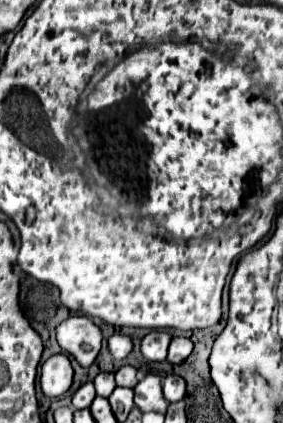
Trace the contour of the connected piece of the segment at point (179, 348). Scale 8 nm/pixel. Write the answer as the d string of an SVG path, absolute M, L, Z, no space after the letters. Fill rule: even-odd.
M176 337L176 339L172 339L170 349L168 349L168 361L172 365L178 365L178 363L186 361L186 357L190 353L192 353L192 341L184 339L184 337Z

